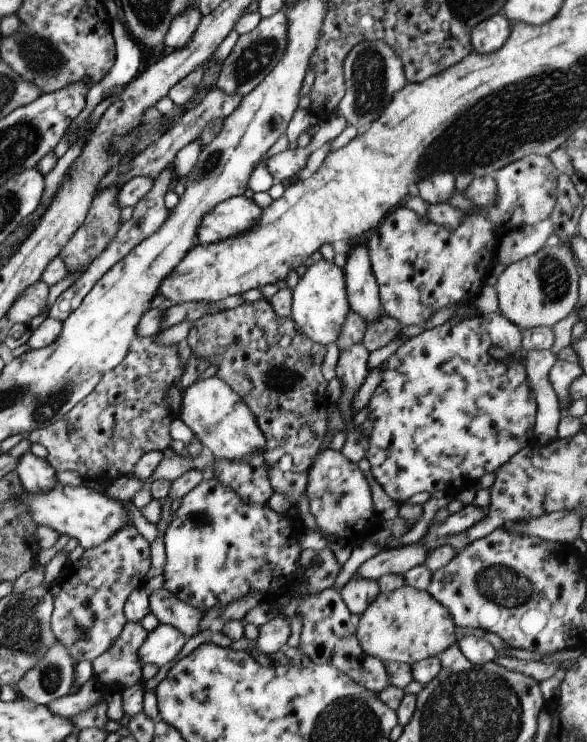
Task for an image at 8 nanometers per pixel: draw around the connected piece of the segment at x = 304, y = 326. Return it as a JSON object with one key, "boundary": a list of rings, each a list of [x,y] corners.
{"boundary":[[[326,259],[312,263],[312,266],[303,274],[300,282],[291,290],[293,294],[291,317],[296,328],[306,334],[312,342],[326,347],[338,340],[351,309],[348,290],[346,290],[346,278],[343,270],[334,261],[328,262]]]}

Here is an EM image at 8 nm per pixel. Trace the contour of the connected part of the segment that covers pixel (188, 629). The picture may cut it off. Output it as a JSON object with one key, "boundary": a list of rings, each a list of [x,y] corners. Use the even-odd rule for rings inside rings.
{"boundary":[[[166,588],[157,589],[149,596],[150,610],[158,617],[162,624],[174,626],[184,633],[187,639],[192,638],[200,631],[202,612],[186,602],[178,600]]]}

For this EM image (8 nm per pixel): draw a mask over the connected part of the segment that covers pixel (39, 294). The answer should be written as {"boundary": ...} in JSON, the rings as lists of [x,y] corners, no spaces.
{"boundary":[[[40,280],[28,286],[6,312],[6,319],[13,324],[28,322],[48,310],[49,285]]]}

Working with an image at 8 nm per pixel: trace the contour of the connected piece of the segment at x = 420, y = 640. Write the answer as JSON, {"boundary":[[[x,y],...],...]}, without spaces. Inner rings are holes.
{"boundary":[[[404,585],[390,592],[380,592],[370,606],[359,615],[356,636],[364,654],[384,662],[399,662],[415,665],[426,658],[438,657],[456,643],[456,625],[452,615],[427,590],[416,590]]]}

